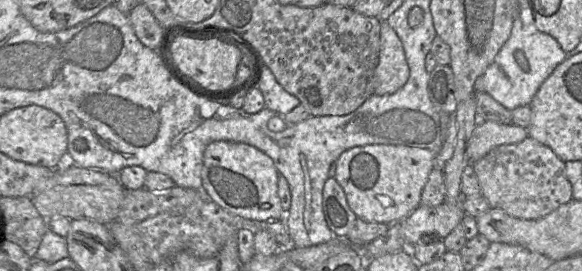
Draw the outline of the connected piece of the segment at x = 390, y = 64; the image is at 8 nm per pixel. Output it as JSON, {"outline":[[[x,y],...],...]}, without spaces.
{"outline":[[[381,21],[379,61],[373,73],[373,94],[389,95],[408,80],[410,70],[404,48],[394,29]]]}

